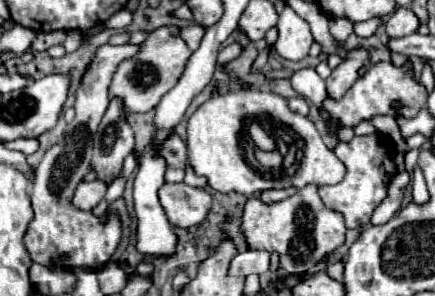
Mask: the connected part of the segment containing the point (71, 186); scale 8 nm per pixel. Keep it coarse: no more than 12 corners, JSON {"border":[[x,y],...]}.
{"border":[[140,44],[98,48],[76,92],[64,140],[36,168],[34,262],[100,270],[122,220],[82,212],[72,196],[92,144],[118,62]]}

